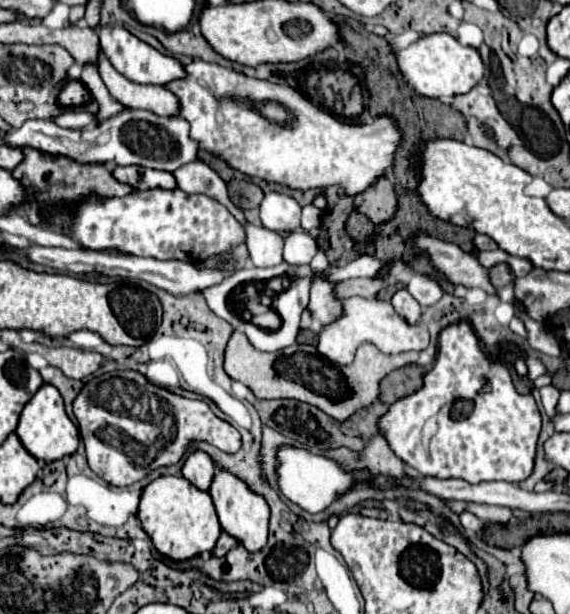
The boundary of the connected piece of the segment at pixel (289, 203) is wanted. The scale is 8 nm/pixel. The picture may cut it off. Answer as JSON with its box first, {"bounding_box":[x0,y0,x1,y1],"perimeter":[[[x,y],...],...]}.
{"bounding_box":[260,192,300,232],"perimeter":[[[268,192],[260,204],[260,220],[268,230],[294,232],[300,228],[300,204],[282,192]]]}

